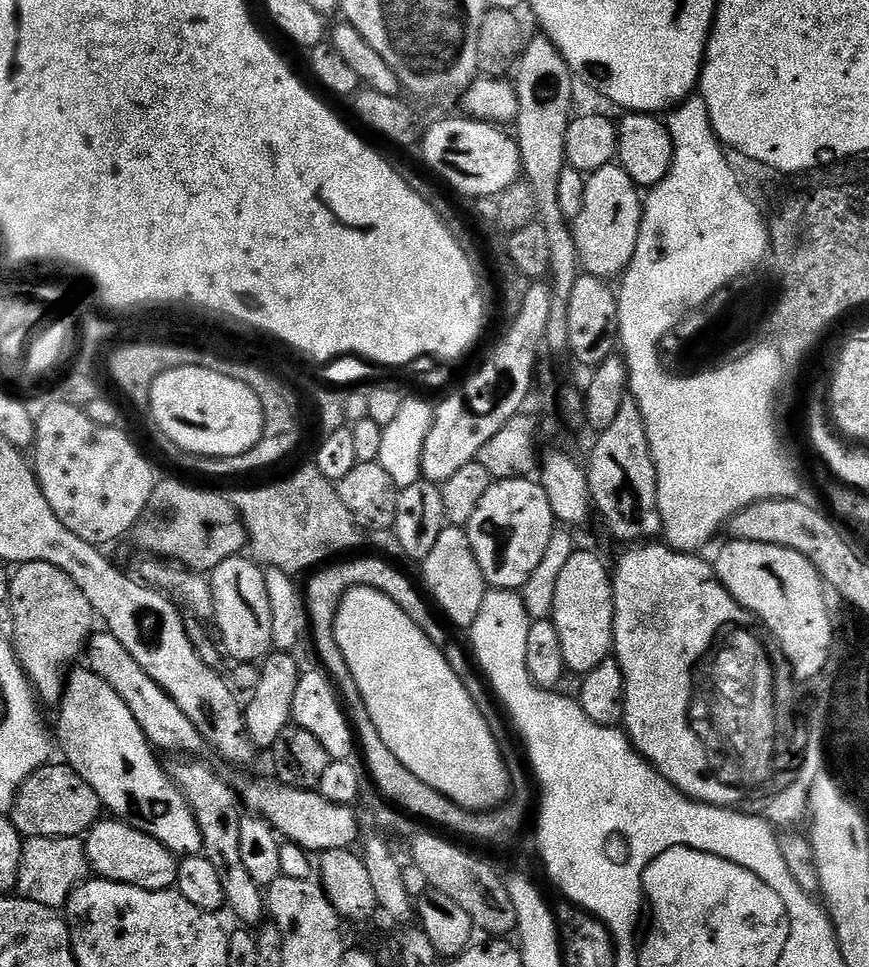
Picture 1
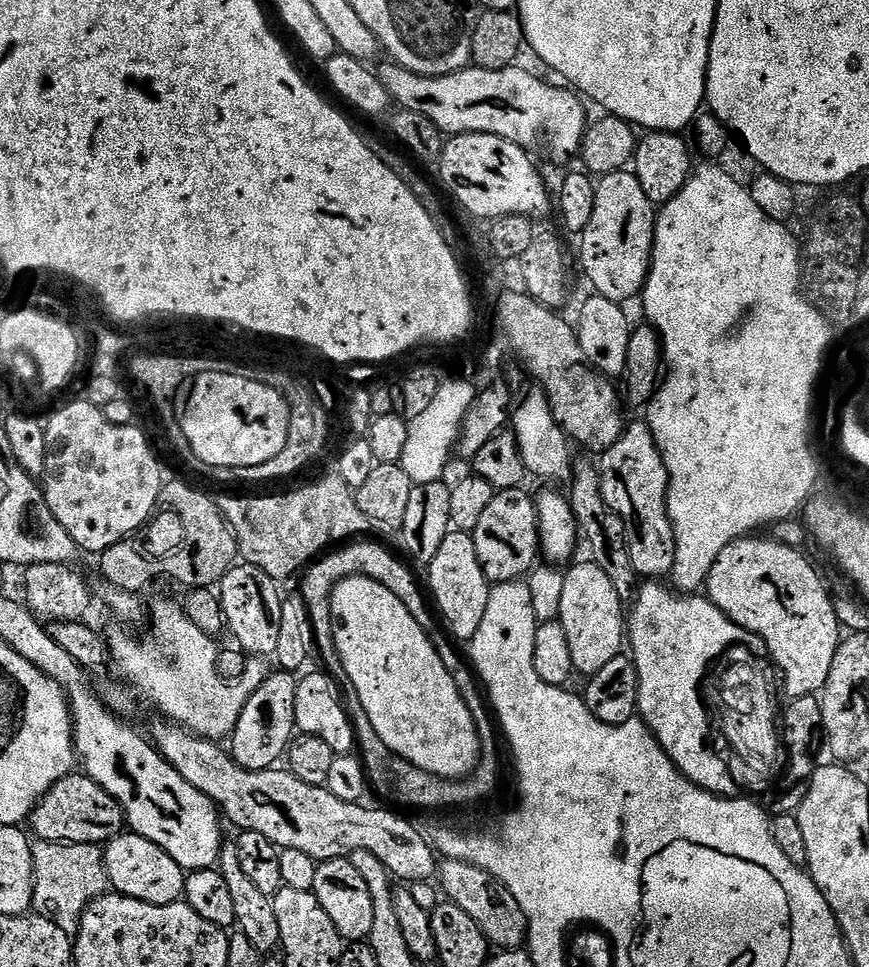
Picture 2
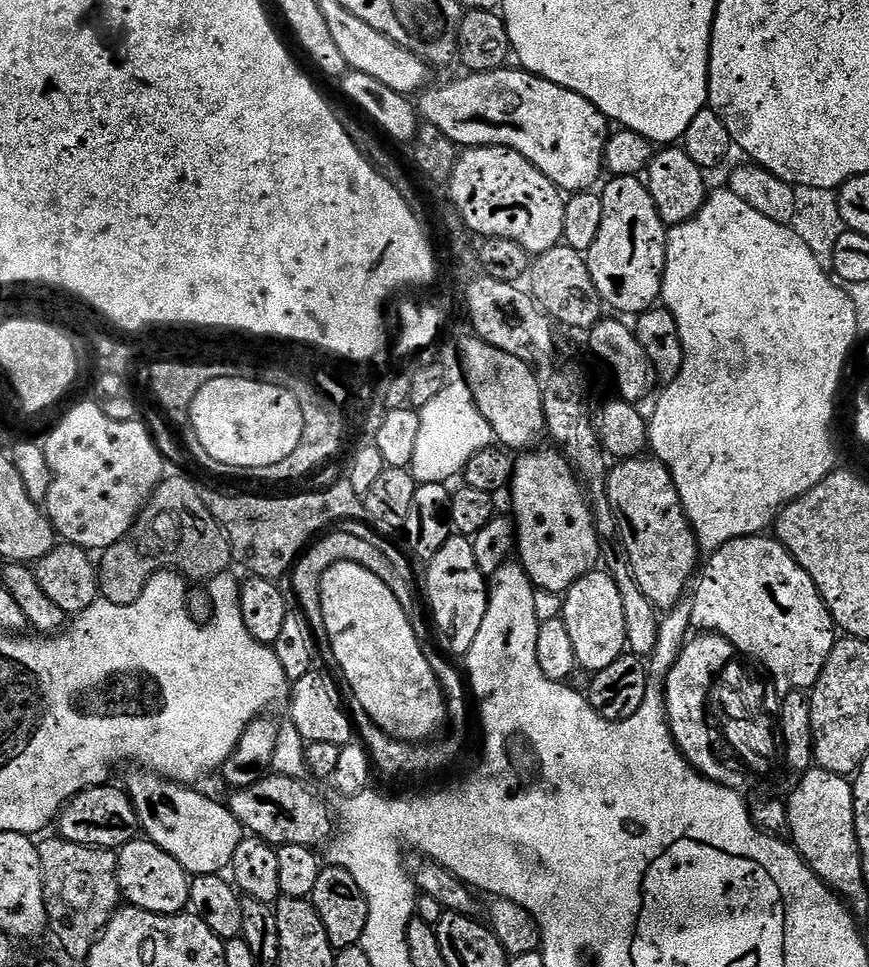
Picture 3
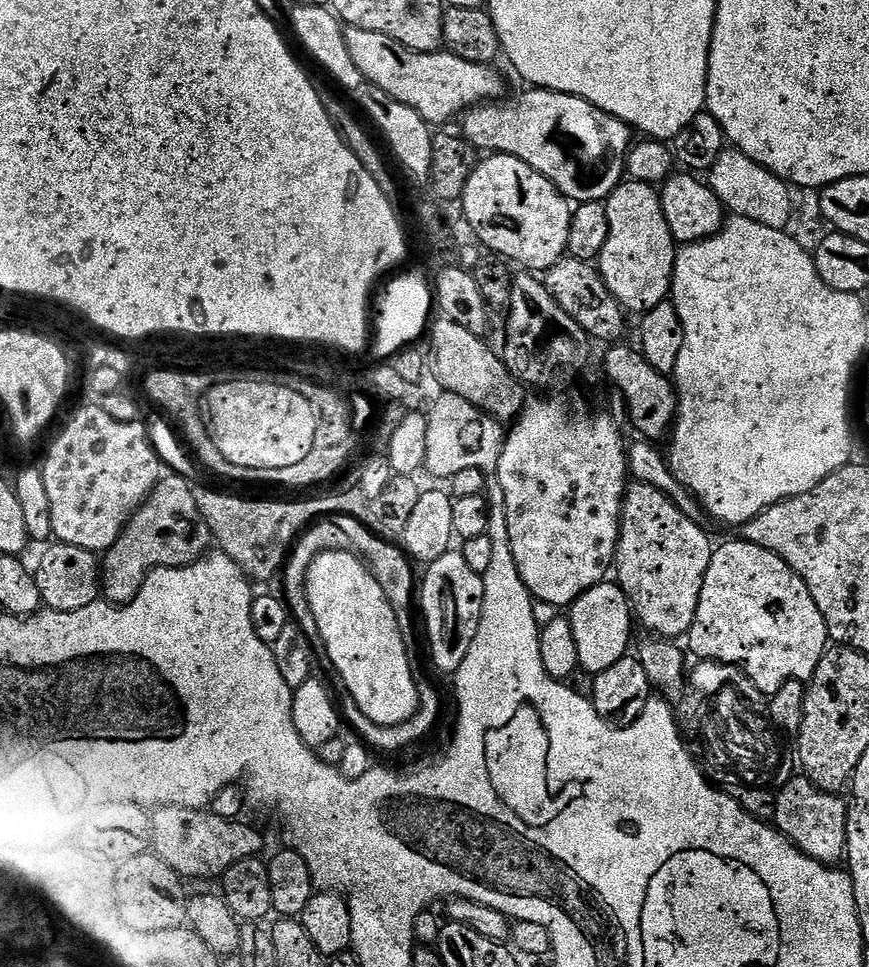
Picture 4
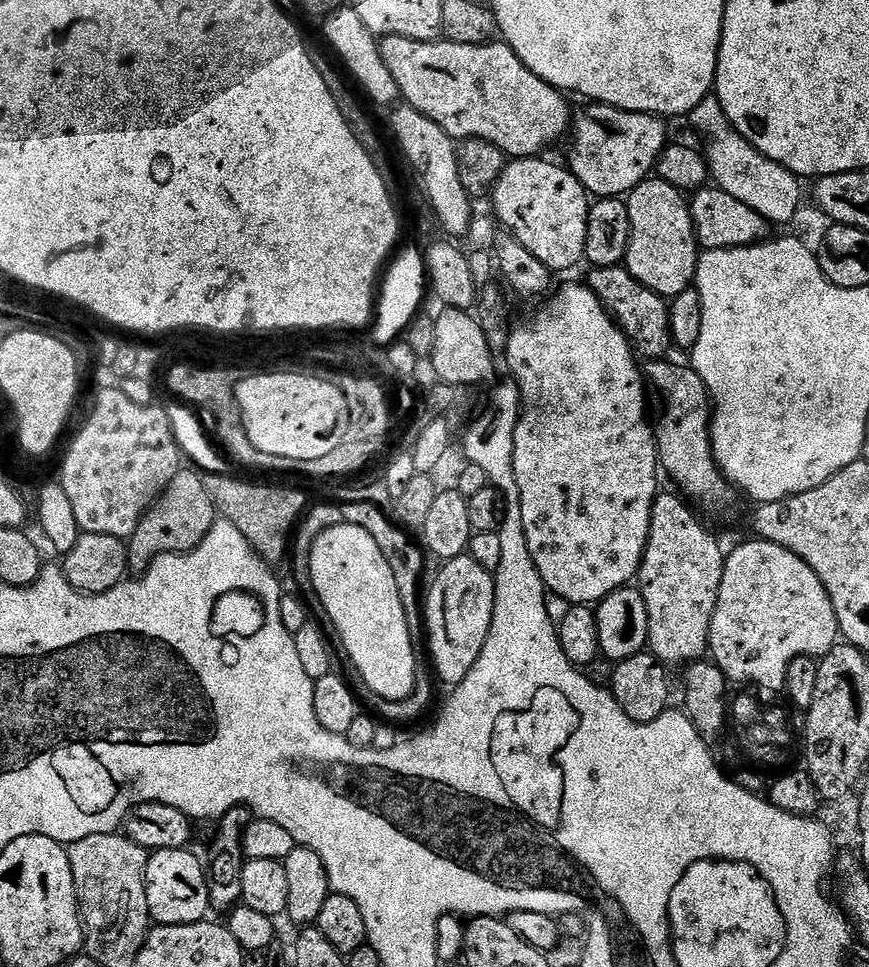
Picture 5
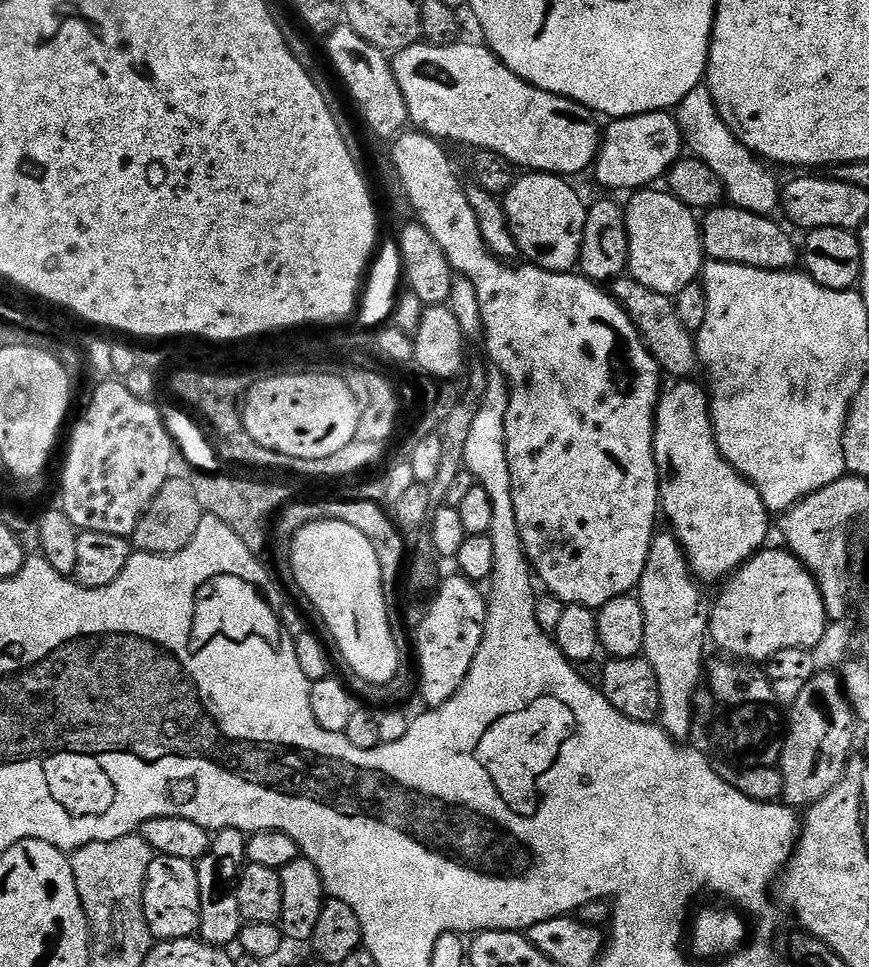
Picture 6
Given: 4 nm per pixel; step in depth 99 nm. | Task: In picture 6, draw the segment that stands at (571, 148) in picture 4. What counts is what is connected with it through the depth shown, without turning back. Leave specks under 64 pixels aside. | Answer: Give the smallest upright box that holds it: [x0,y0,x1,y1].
[594,111,685,192]

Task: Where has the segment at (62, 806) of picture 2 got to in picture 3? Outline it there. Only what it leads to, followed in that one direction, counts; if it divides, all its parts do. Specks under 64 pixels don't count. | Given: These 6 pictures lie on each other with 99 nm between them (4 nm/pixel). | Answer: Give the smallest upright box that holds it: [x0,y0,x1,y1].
[56,784,140,850]

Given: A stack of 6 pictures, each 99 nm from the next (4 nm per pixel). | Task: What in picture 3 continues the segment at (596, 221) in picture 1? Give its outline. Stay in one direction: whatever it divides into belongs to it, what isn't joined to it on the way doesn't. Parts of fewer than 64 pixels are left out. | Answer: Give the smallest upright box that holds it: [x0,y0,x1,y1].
[586,176,670,314]

